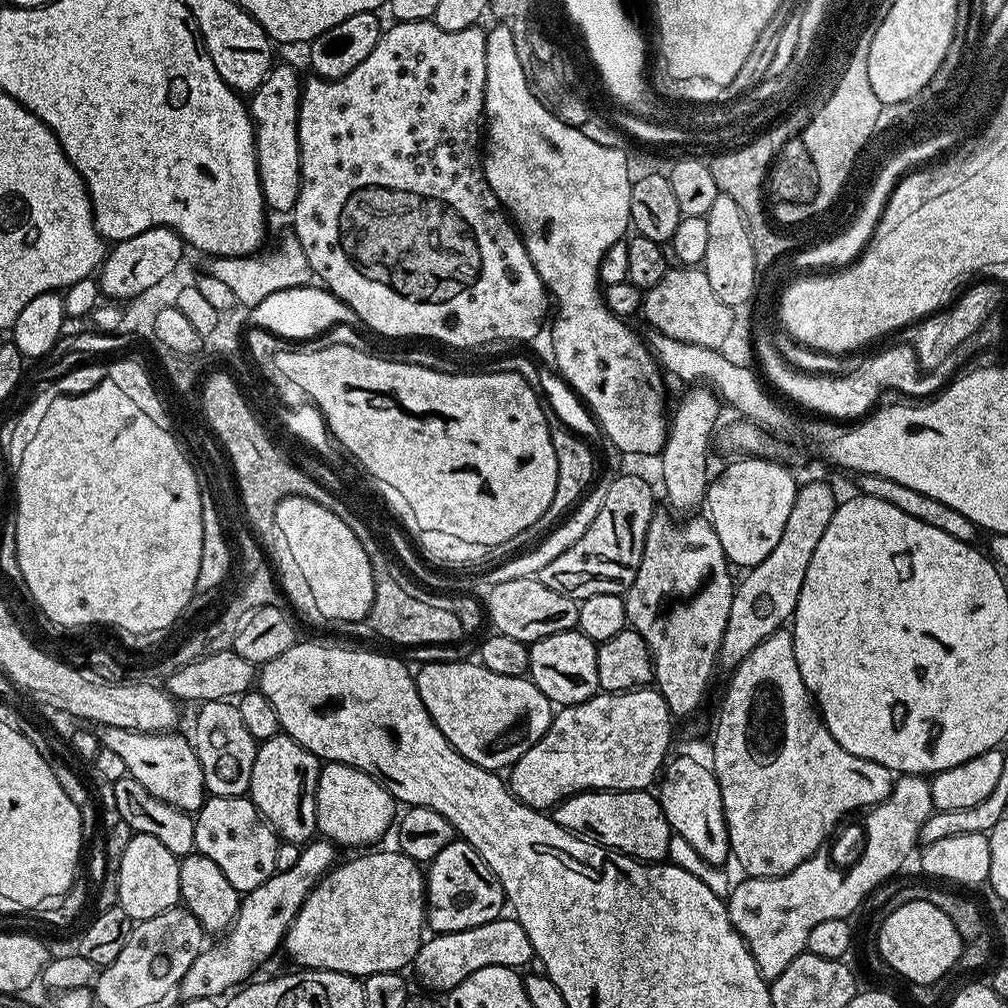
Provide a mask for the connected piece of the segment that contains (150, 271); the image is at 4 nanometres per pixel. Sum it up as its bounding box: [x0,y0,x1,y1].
[98,228,185,302]

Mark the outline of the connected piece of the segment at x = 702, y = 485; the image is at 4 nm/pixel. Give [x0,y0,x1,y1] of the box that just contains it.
[658,386,722,514]

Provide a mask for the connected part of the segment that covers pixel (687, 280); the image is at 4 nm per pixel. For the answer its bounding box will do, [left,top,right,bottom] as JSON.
[641,266,735,349]

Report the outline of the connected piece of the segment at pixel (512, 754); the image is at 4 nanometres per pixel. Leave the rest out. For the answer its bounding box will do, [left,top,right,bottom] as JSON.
[414,662,554,771]

